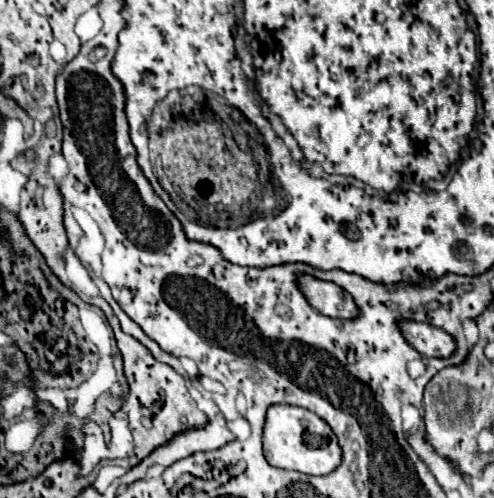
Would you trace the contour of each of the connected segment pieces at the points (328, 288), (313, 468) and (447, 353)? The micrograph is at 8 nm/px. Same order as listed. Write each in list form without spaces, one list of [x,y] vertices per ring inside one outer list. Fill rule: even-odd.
[[[300,277],[300,289],[304,291],[308,303],[322,315],[336,319],[356,319],[360,315],[352,295],[344,293],[344,289],[334,283],[318,281],[314,277]]]
[[[272,405],[264,425],[264,455],[272,467],[304,475],[328,475],[342,463],[342,447],[330,425],[304,407]]]
[[[404,321],[400,325],[406,341],[420,351],[426,357],[438,357],[438,359],[448,359],[456,351],[456,341],[452,335],[444,333],[442,329],[436,329],[434,325],[428,323],[414,323],[414,321]]]

